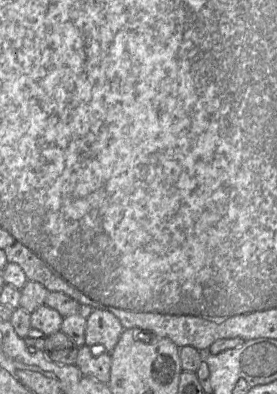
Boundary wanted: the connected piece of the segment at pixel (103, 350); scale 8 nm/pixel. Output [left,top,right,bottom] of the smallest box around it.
[85,309,124,355]

